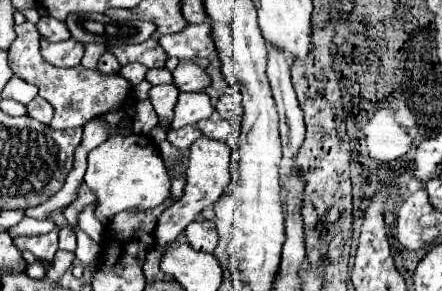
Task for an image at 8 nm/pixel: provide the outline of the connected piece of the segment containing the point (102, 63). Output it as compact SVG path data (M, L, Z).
M106 52L104 56L100 56L100 60L98 60L98 68L96 68L100 74L116 74L118 70L120 70L120 64L116 62L116 58L114 58L114 54L110 54L110 52Z

